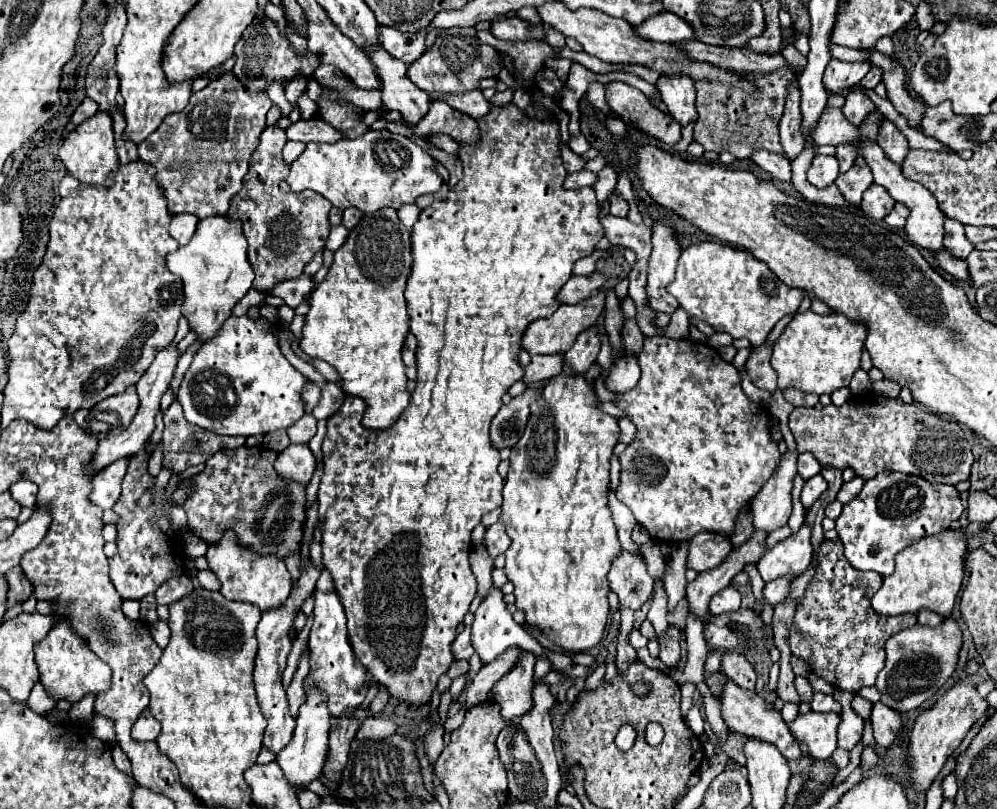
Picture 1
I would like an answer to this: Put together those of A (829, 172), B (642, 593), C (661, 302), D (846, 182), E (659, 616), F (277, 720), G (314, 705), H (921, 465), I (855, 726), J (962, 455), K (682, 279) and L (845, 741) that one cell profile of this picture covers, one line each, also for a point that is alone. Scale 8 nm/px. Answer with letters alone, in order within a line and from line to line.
A
B
C
D
E
F
G
H J
I L
K

